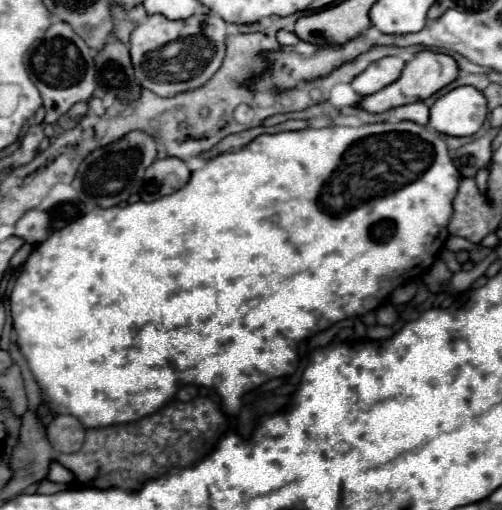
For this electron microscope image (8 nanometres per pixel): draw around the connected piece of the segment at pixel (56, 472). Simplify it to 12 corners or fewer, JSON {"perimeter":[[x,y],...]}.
{"perimeter":[[52,461],[48,479],[70,484],[71,472]]}

